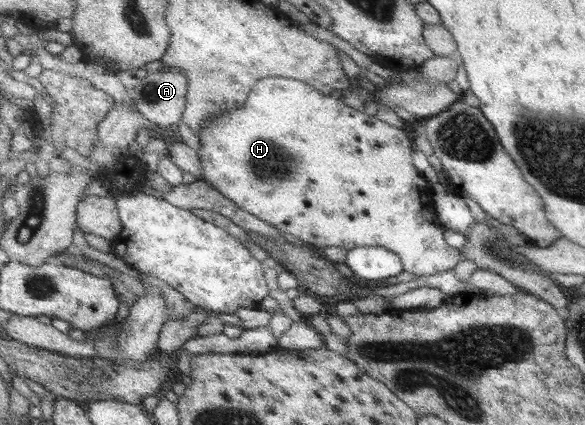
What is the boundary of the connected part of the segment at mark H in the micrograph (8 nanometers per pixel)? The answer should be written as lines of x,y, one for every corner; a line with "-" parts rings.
266,78
266,80
262,80
260,86
254,88
254,94
250,94
248,102
242,108
230,110
226,114
216,115
205,120
205,124
199,130
199,144
201,147
197,154
201,174
208,184
211,184
226,198
230,198
244,211
273,224
303,245
320,250
333,246
348,250
363,246
385,246
401,256
404,271
417,276
442,274
446,270
452,270
464,259
463,252
450,246
446,240
445,230
439,221
433,199
433,187
428,183
425,175
418,172
414,166
414,160
412,160
414,140
410,140
404,130
382,122
382,120
363,113
361,110
356,110
345,102
334,98
331,94
322,94
321,91
306,84
305,81
292,80
292,78

